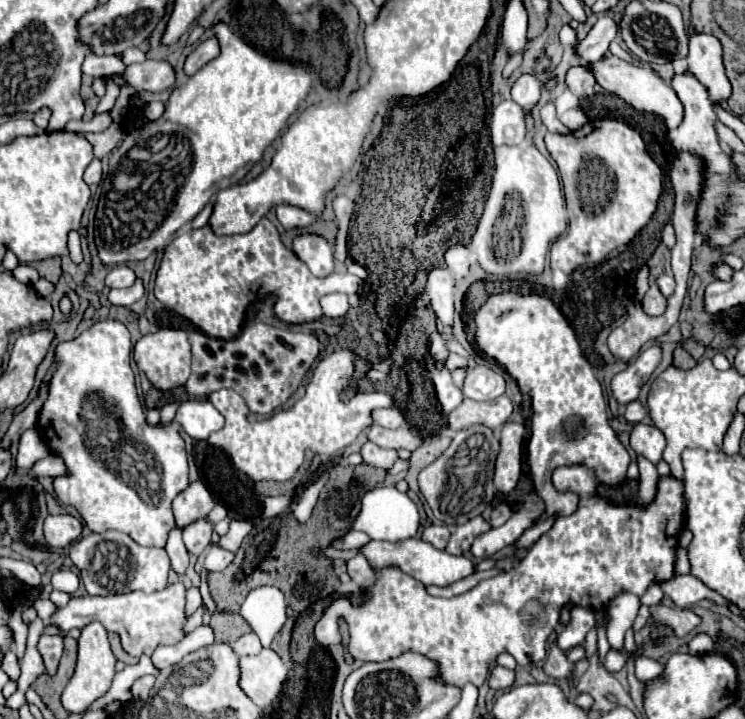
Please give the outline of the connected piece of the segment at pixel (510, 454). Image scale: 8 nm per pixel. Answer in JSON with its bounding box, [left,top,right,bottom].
[494,423,526,495]

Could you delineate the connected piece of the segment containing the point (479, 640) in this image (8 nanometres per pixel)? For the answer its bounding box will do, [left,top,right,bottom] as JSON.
[314,469,684,687]

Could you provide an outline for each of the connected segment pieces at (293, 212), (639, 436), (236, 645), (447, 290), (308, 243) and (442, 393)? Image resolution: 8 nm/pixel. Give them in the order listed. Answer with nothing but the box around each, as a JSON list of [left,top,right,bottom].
[[276,205,316,229],[630,423,666,465],[232,633,262,657],[426,267,454,327],[294,235,334,277],[432,365,464,413]]

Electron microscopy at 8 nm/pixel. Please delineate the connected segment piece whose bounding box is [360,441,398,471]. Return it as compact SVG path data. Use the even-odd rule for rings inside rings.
M366 443L364 447L362 447L362 457L364 457L364 461L368 463L368 465L372 465L372 467L380 467L380 469L390 469L394 463L396 463L396 459L398 459L398 453L394 451L394 449L382 449L382 447L378 447L376 443Z

